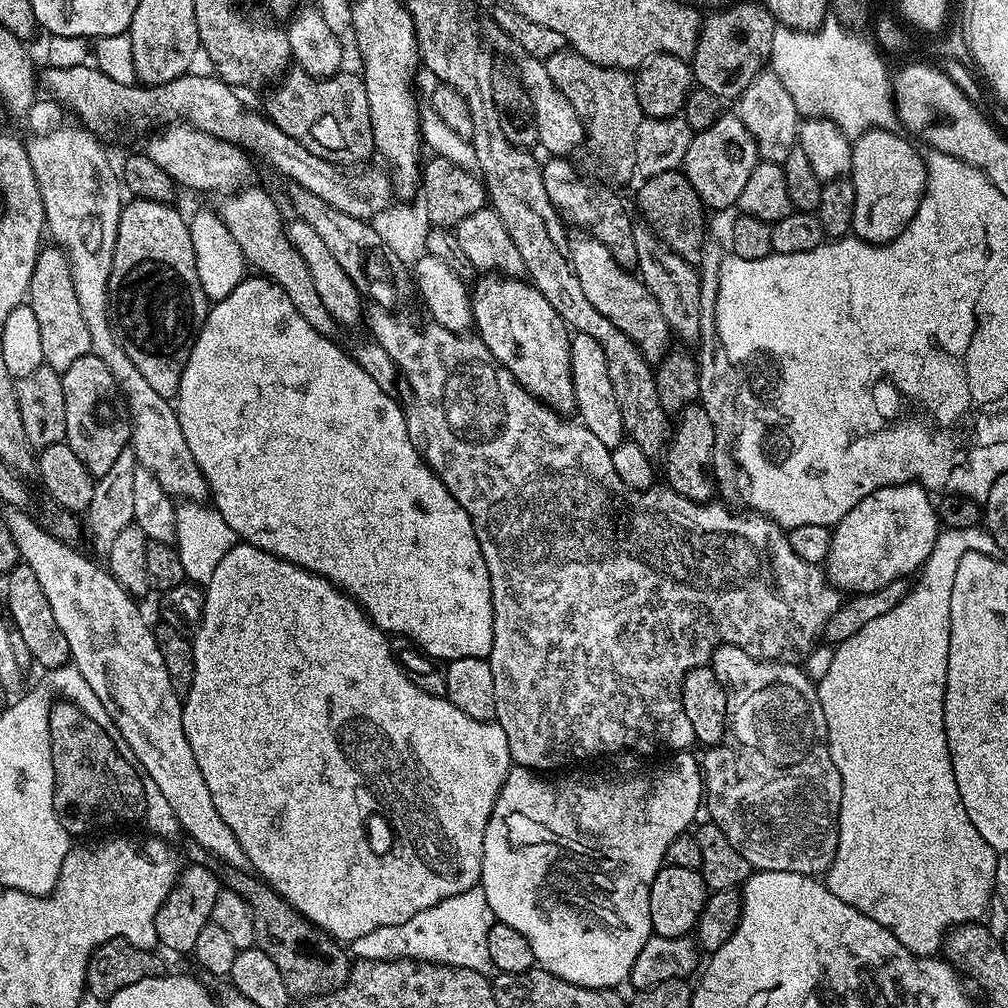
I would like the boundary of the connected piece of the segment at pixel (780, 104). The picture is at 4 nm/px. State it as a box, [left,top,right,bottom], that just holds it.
[735,71,802,165]

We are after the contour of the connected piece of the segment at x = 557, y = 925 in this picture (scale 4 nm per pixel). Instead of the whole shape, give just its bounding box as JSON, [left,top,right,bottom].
[479,750,706,989]

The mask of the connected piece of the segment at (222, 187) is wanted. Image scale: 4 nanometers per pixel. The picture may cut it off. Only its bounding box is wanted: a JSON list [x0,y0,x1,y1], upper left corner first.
[146,122,252,194]

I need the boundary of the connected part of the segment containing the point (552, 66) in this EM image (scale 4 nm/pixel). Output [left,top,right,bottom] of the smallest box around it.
[544,50,646,180]

